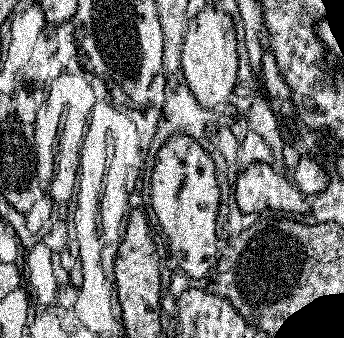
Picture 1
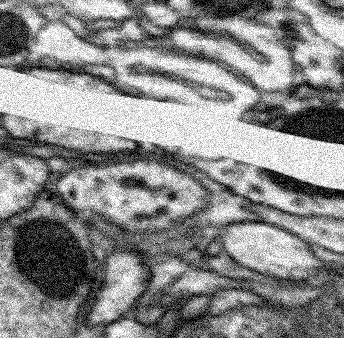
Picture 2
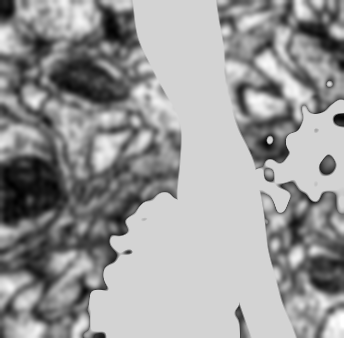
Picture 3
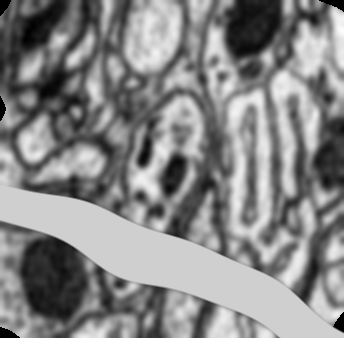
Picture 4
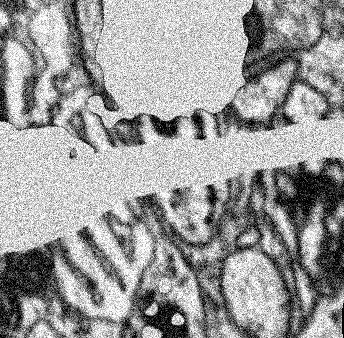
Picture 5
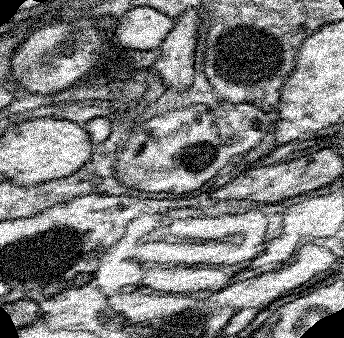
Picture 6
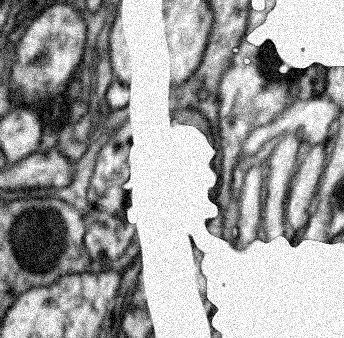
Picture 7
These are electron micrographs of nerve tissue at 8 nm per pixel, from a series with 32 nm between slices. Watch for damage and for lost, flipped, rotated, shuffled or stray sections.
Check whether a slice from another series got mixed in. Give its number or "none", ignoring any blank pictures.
3

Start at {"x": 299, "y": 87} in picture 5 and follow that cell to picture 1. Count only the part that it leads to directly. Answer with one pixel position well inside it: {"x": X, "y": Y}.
{"x": 311, "y": 178}

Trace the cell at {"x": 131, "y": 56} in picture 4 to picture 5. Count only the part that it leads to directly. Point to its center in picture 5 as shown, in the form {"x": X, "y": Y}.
{"x": 254, "y": 290}

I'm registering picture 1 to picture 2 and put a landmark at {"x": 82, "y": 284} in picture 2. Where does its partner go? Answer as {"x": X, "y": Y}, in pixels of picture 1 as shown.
{"x": 279, "y": 229}

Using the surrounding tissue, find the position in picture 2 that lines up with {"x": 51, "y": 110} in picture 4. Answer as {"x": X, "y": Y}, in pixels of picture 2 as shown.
{"x": 162, "y": 327}

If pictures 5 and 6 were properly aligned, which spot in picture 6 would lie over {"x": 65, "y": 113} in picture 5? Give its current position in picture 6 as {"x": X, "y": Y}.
{"x": 252, "y": 242}

